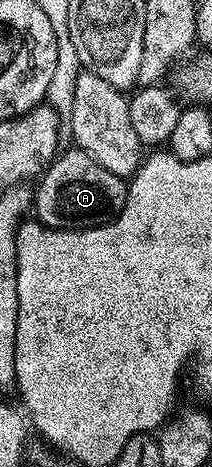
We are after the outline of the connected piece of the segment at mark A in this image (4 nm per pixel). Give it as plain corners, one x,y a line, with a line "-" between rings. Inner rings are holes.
70,147
67,153
59,152
36,184
38,190
35,188
32,193
32,213
50,229
90,229
93,225
105,225
126,202
127,182
100,167
92,155
77,147

